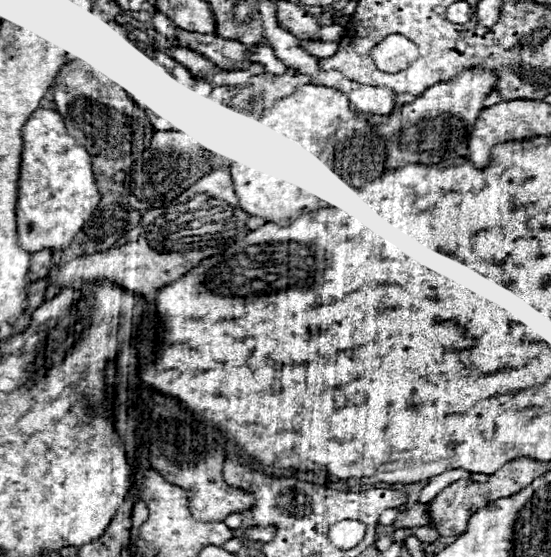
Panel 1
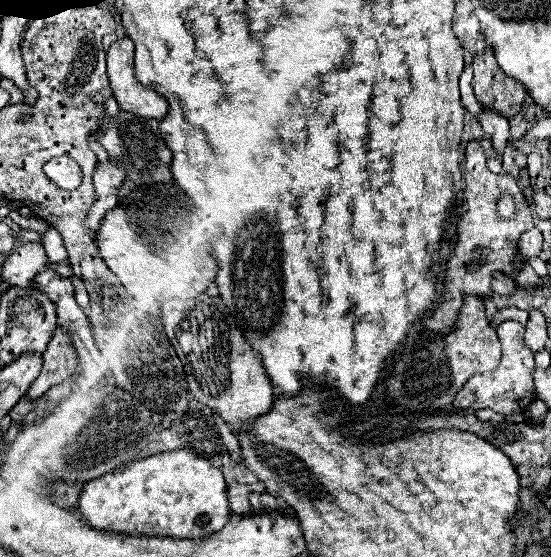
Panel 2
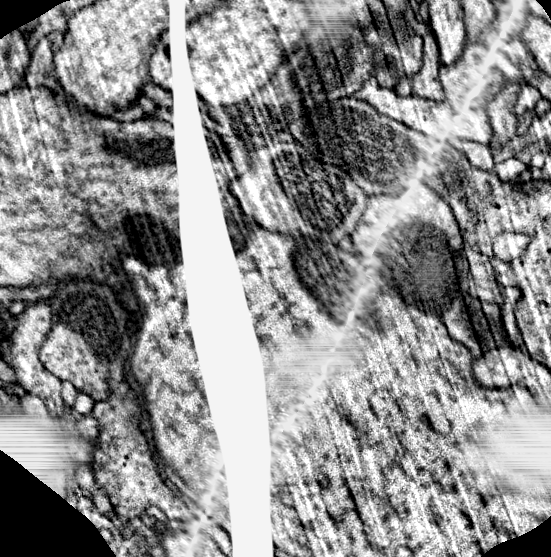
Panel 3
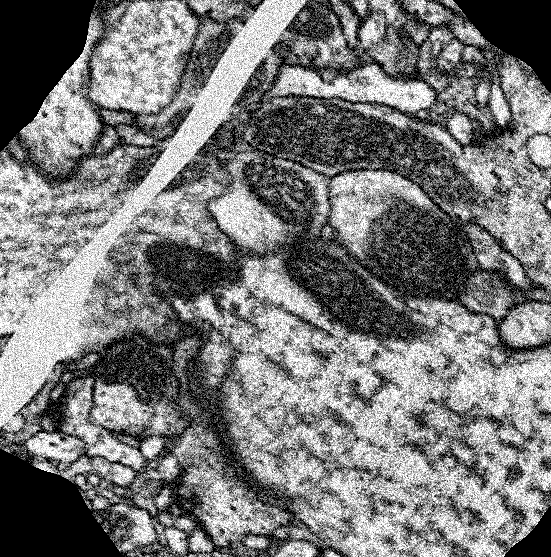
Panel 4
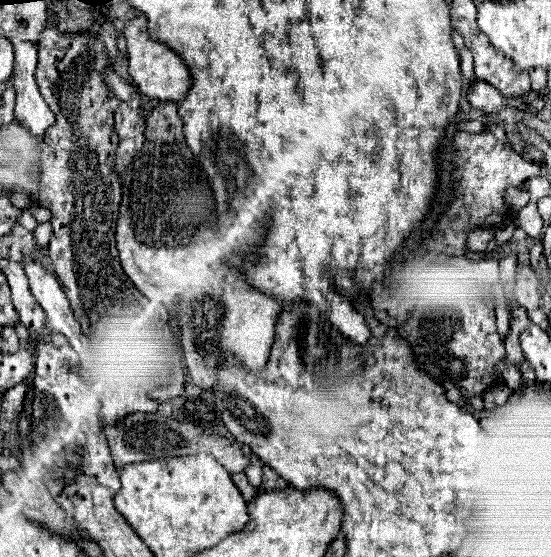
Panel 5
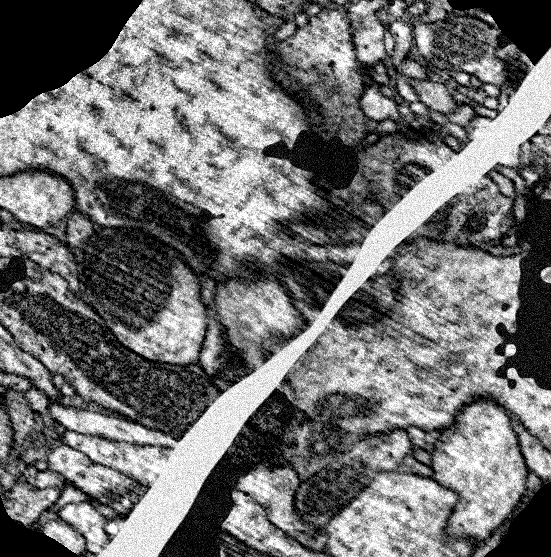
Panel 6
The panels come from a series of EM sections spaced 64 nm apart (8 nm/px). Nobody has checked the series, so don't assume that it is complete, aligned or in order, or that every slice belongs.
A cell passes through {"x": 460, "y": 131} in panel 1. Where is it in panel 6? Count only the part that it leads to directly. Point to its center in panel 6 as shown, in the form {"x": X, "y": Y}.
{"x": 80, "y": 228}

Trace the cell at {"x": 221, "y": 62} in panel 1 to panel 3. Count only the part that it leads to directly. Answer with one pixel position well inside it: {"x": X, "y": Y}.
{"x": 426, "y": 82}

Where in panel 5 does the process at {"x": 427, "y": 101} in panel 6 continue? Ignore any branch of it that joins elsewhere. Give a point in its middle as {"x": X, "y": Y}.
{"x": 527, "y": 288}

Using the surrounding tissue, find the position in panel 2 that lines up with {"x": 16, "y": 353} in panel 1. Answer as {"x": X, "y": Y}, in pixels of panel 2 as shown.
{"x": 318, "y": 525}

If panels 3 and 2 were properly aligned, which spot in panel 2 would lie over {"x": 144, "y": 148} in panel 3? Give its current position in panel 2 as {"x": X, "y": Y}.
{"x": 279, "y": 462}

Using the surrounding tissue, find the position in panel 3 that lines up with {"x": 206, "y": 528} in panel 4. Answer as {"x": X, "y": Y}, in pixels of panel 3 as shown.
{"x": 116, "y": 500}

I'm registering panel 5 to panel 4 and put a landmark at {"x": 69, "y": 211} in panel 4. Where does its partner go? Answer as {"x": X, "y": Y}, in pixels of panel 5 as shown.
{"x": 348, "y": 476}

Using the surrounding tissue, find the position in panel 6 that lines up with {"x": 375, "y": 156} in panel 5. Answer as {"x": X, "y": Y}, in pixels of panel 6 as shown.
{"x": 245, "y": 115}

